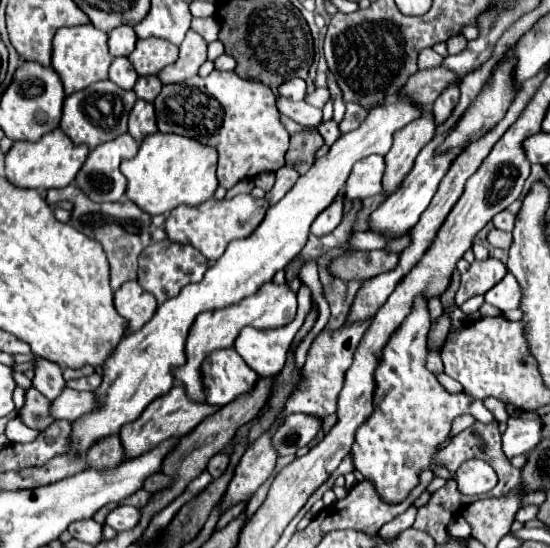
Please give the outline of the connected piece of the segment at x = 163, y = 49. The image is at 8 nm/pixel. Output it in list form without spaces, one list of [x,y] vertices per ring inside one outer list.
[[[160,38],[138,40],[136,50],[128,56],[138,76],[158,74],[162,68],[176,62],[176,58],[178,58],[178,46]]]

